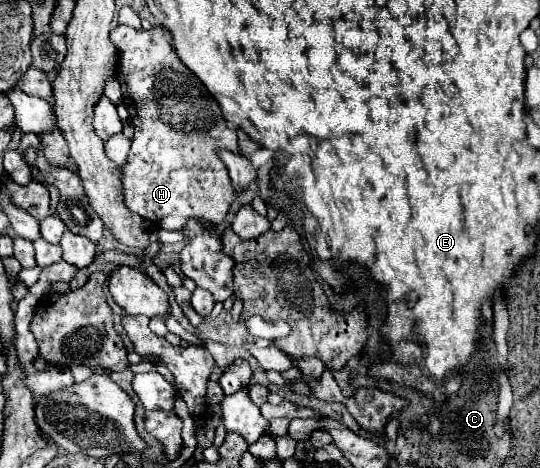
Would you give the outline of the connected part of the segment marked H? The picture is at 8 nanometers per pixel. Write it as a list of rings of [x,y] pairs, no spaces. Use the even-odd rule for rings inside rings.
[[[119,25],[111,31],[111,41],[119,51],[117,79],[121,83],[123,103],[135,127],[127,163],[121,165],[121,183],[127,209],[167,231],[183,229],[189,219],[219,227],[225,221],[235,193],[231,191],[228,169],[219,159],[217,151],[229,149],[231,153],[239,155],[241,151],[237,145],[237,131],[227,125],[219,103],[205,89],[199,77],[193,75],[183,65],[183,61],[179,61],[169,29],[153,27],[149,31],[139,31],[127,25]]]

